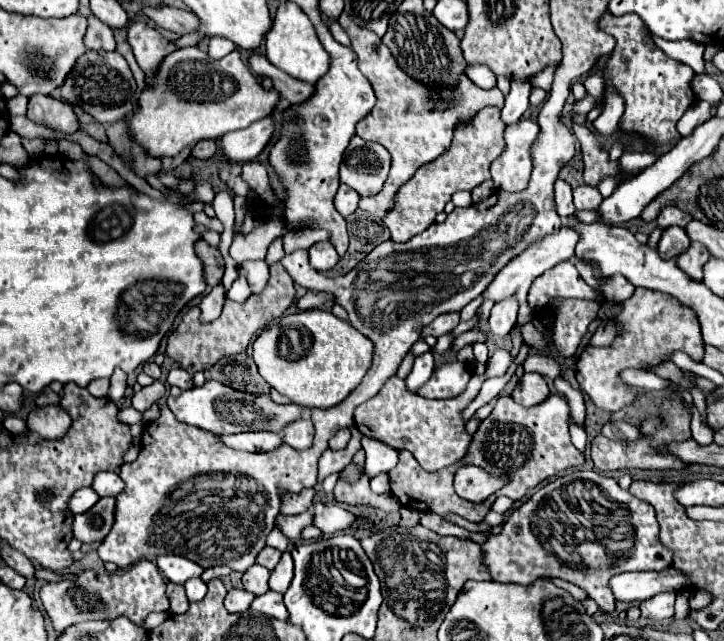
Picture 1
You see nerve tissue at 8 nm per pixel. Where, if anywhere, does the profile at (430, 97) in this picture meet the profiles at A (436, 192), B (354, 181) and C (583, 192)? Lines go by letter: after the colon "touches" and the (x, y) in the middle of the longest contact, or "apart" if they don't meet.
A: touches (439, 155)
B: touches (389, 165)
C: apart

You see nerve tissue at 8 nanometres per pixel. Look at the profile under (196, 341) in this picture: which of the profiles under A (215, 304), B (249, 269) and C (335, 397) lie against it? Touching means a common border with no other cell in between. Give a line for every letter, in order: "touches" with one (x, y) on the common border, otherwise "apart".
A: touches (213, 319)
B: touches (266, 283)
C: touches (257, 335)

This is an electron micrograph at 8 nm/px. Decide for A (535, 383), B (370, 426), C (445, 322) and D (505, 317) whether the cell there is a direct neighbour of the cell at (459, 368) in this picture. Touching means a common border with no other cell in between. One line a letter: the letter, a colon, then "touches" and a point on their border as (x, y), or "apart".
A: apart
B: touches (449, 397)
C: apart
D: apart

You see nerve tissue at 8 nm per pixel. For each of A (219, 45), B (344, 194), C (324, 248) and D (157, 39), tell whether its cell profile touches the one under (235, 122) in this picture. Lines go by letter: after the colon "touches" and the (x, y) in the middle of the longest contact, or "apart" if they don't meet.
A: touches (221, 57)
B: apart
C: apart
D: touches (161, 63)

